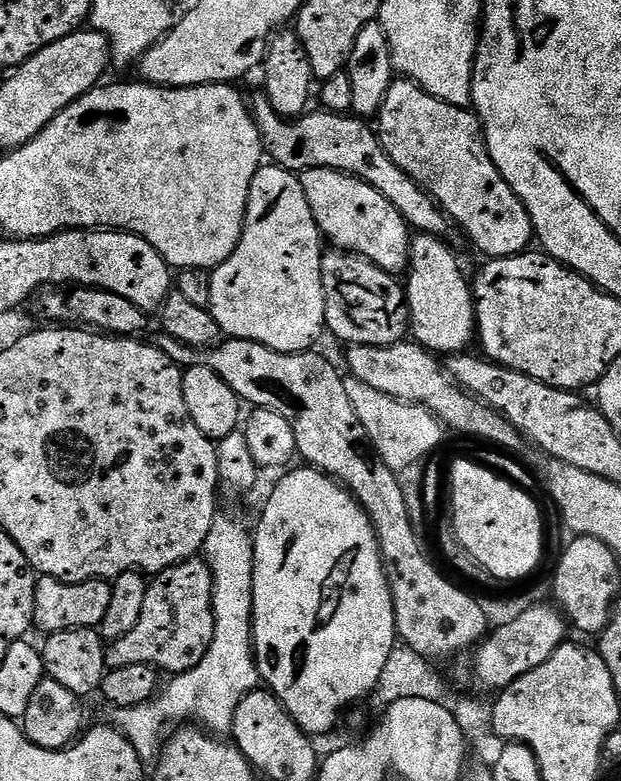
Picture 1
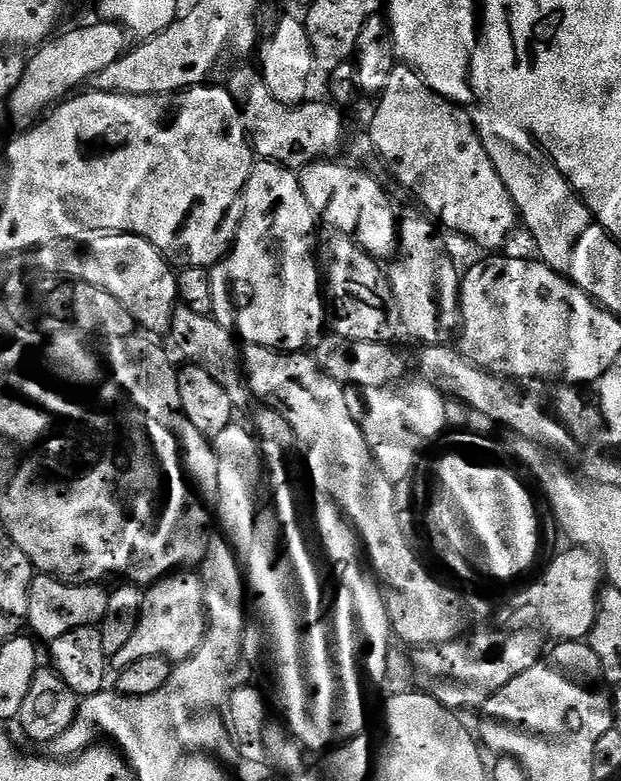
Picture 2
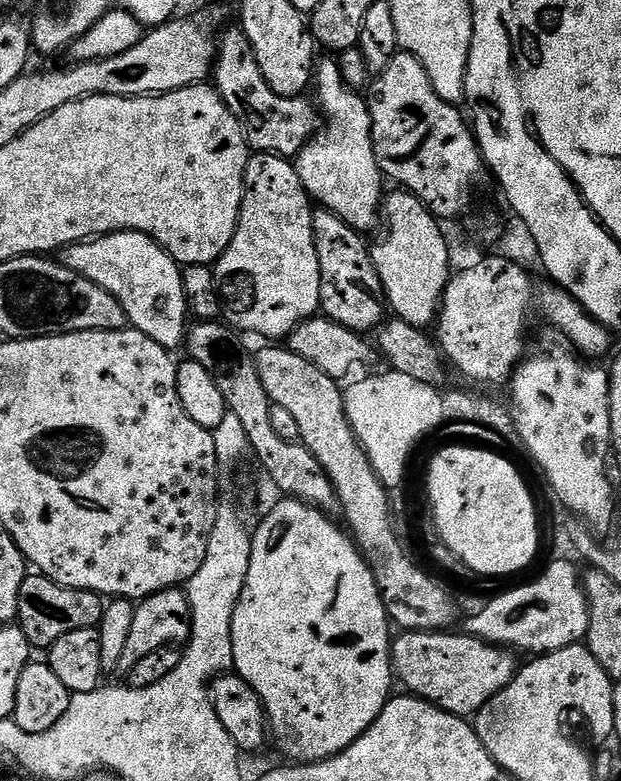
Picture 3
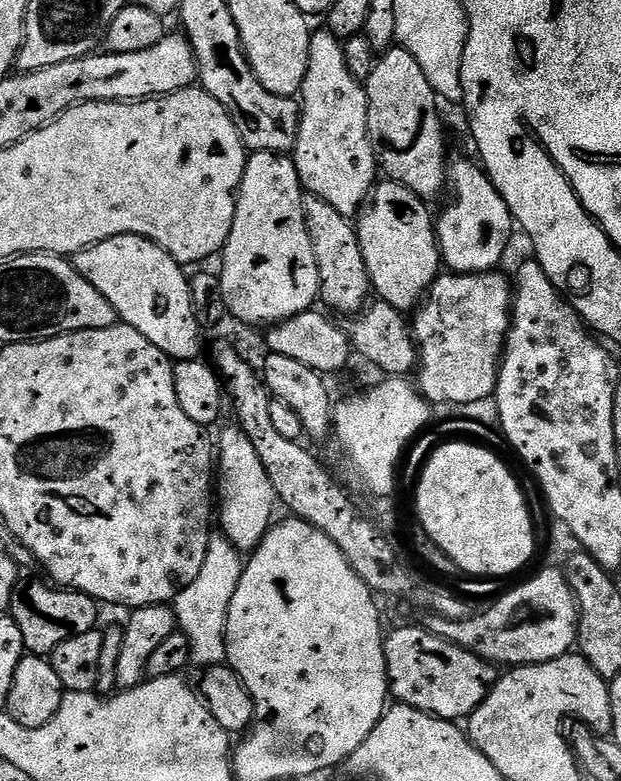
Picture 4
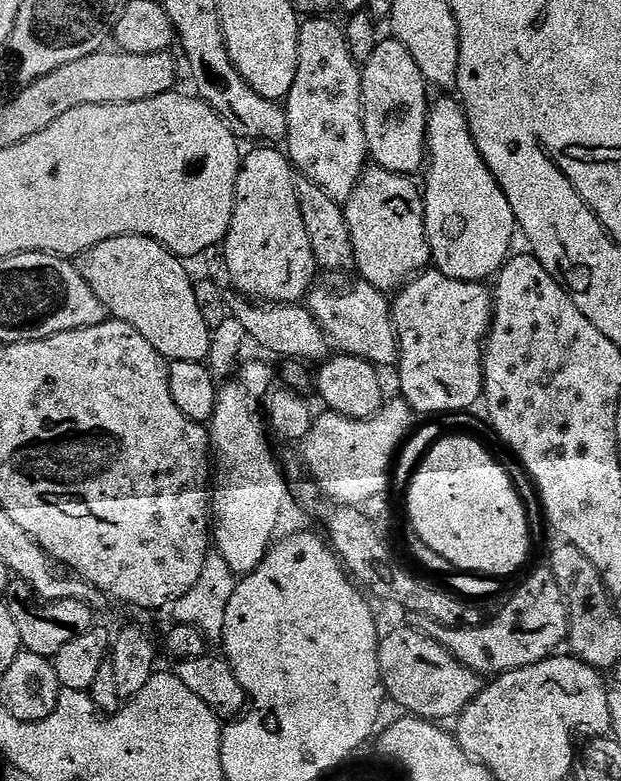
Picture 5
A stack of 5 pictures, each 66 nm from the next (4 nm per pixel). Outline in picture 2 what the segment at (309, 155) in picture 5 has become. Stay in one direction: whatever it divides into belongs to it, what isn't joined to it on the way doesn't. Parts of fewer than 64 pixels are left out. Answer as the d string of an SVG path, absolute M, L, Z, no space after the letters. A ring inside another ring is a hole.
M317 162L299 169L298 175L302 194L310 202L313 212L329 229L351 236L360 249L369 256L384 262L395 257L398 247L398 215L392 209L392 200L384 188L359 167L347 168L340 162ZM364 171L364 172L359 172ZM388 256L388 257L387 257Z

